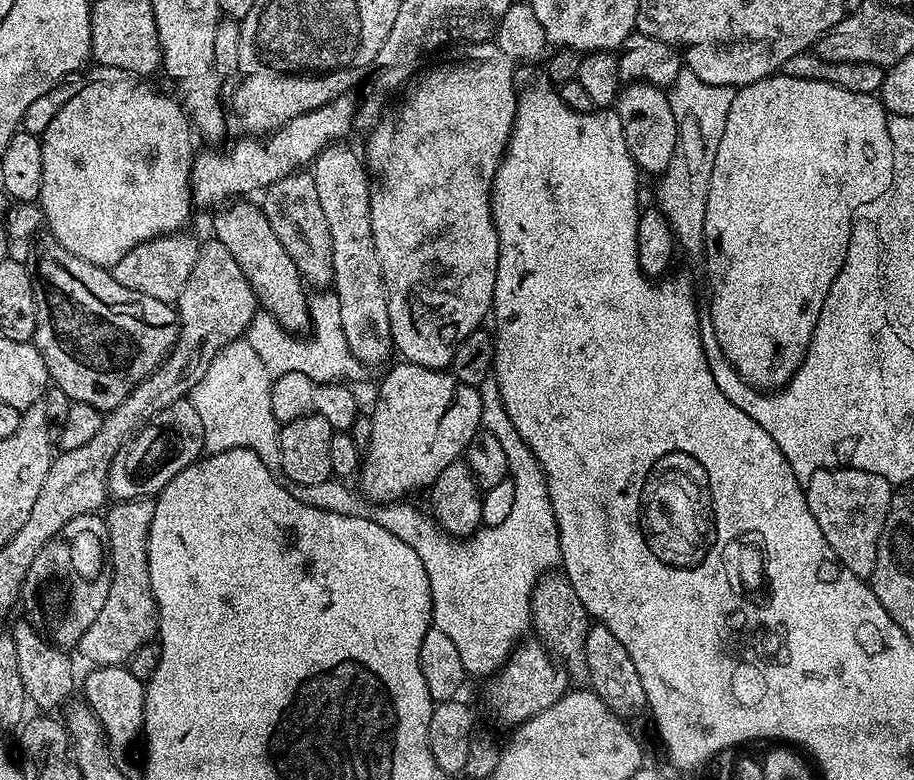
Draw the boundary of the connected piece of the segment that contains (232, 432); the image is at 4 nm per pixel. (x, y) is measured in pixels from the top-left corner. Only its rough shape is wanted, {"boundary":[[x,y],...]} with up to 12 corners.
{"boundary":[[247,339],[230,342],[190,393],[205,453],[254,450],[280,472],[264,429],[273,379]]}

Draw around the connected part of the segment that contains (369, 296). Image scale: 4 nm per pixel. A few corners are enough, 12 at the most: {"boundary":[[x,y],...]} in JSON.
{"boundary":[[348,142],[310,165],[334,242],[331,287],[364,366],[394,356],[370,230],[372,186]]}

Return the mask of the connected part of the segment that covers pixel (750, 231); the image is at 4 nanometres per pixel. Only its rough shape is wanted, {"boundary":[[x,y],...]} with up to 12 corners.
{"boundary":[[768,76],[714,154],[722,356],[779,390],[892,185],[873,94]]}

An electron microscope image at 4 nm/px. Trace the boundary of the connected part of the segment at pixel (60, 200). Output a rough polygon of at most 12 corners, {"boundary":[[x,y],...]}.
{"boundary":[[99,66],[40,137],[53,240],[110,270],[194,213],[194,128]]}

